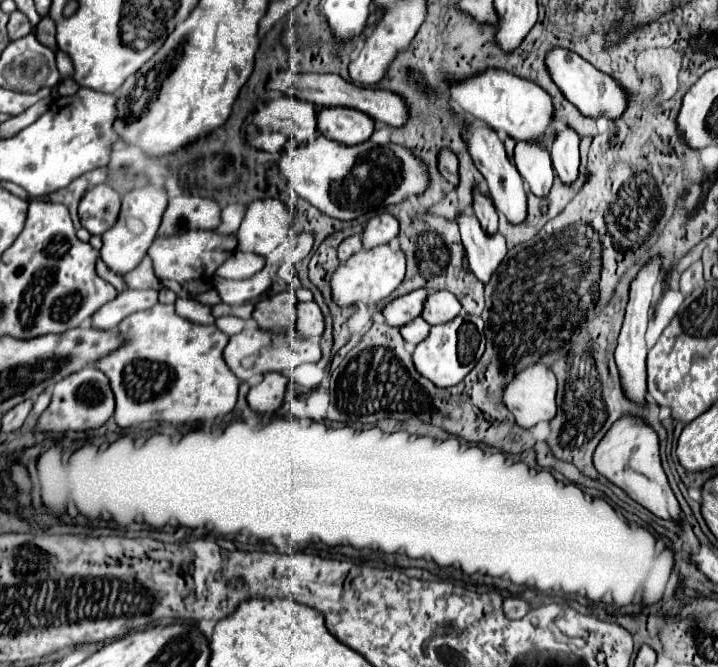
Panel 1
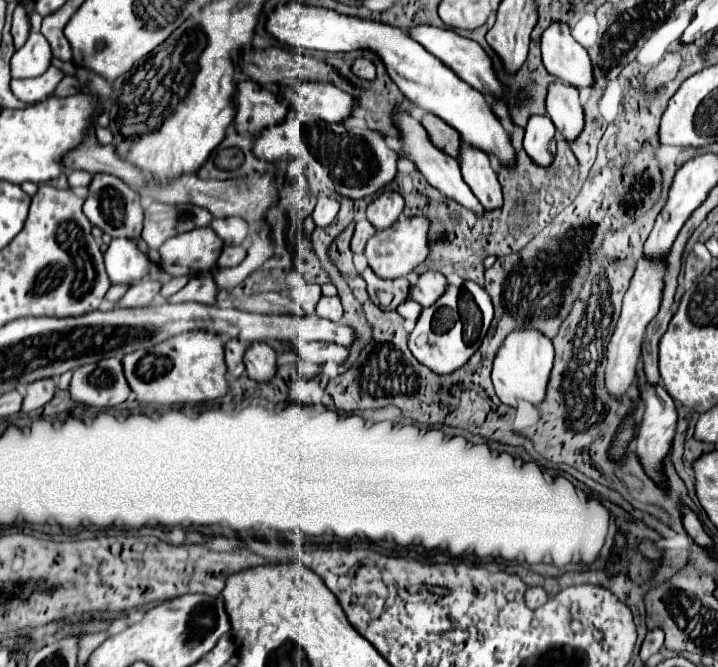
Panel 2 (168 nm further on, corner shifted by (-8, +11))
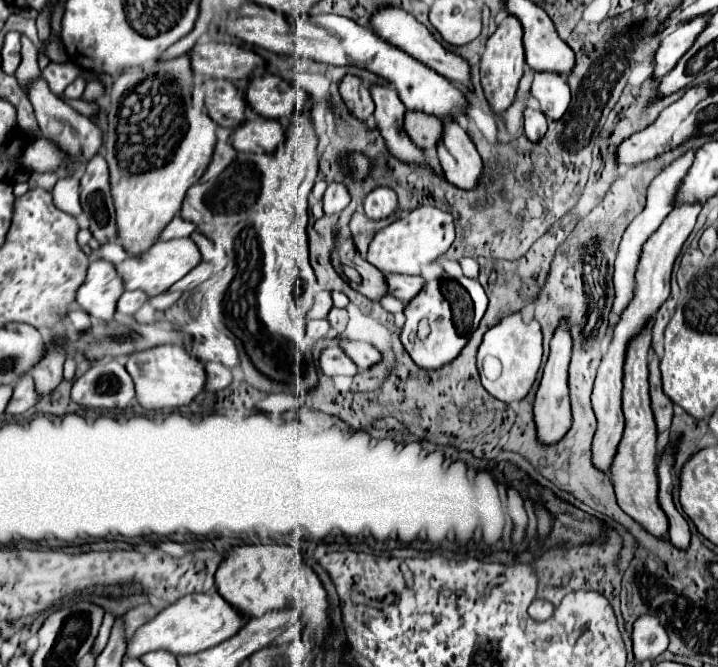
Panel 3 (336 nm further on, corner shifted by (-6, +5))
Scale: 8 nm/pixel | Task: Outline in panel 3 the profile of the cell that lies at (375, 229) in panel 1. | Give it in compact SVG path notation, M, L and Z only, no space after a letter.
M375 187L365 197L365 213L369 219L385 219L397 211L397 195L389 187Z

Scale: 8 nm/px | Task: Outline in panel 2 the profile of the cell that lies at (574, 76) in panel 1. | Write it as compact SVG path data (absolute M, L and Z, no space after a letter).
M553 23L541 35L541 53L545 69L559 81L577 89L591 87L593 65L583 45L579 45L565 23Z

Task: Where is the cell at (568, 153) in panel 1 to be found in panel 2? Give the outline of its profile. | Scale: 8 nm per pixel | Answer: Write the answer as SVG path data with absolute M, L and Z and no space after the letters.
M551 83L547 95L547 113L565 141L575 141L575 137L579 137L583 131L583 107L579 103L579 91L575 87Z

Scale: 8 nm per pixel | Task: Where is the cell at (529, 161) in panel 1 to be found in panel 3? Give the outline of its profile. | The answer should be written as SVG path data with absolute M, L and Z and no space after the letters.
M525 109L525 135L531 141L539 141L547 131L547 119L541 111Z

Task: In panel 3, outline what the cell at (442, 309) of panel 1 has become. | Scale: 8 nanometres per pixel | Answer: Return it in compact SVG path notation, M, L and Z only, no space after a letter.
M385 275L385 281L389 283L389 295L397 297L403 303L409 303L421 287L423 287L423 277L411 277L411 275Z

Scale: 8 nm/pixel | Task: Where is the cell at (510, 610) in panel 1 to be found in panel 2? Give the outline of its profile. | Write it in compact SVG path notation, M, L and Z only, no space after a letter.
M529 587L525 591L525 603L527 603L529 609L541 607L547 599L549 599L549 595L547 595L547 591L543 587Z

